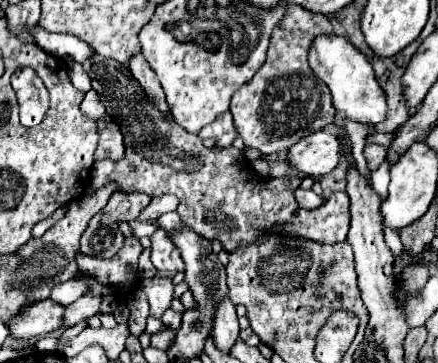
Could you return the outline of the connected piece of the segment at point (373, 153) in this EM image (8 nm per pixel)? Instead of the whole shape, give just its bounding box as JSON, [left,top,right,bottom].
[364,144,388,172]

